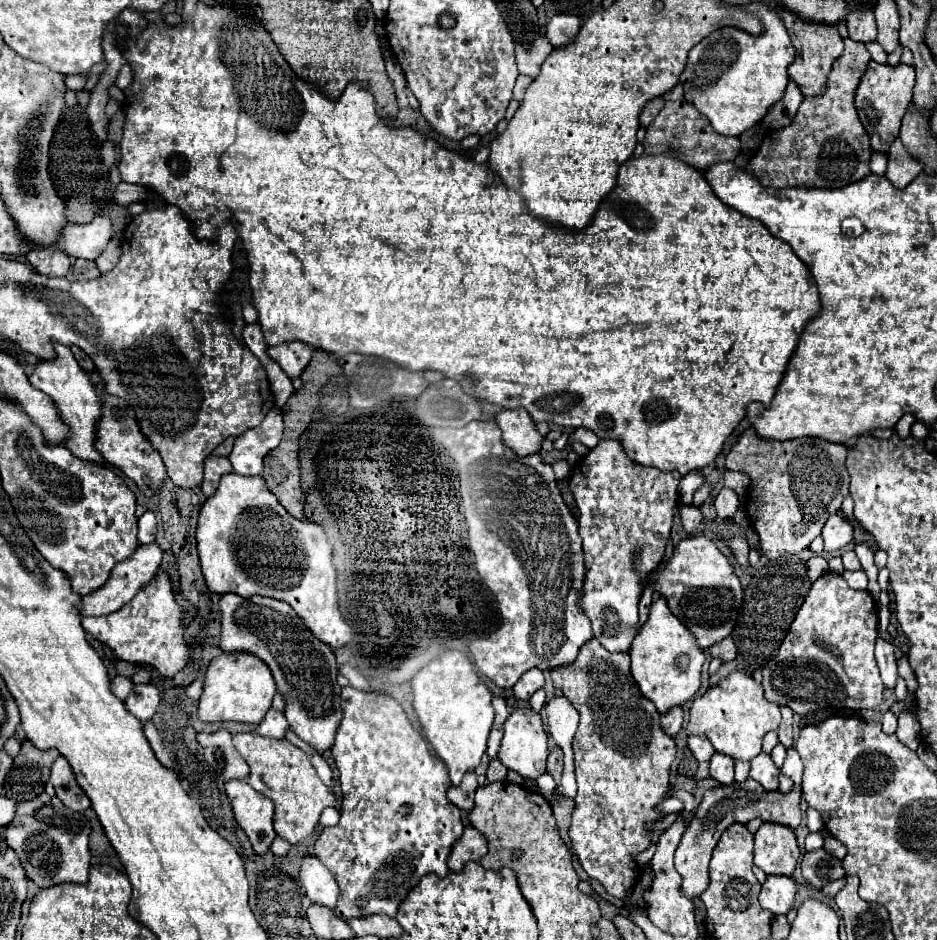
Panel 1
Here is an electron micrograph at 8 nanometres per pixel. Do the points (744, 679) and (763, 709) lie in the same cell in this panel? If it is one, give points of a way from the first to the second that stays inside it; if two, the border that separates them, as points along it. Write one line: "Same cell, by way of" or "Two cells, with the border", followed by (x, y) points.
Same cell, by way of (746, 699)

